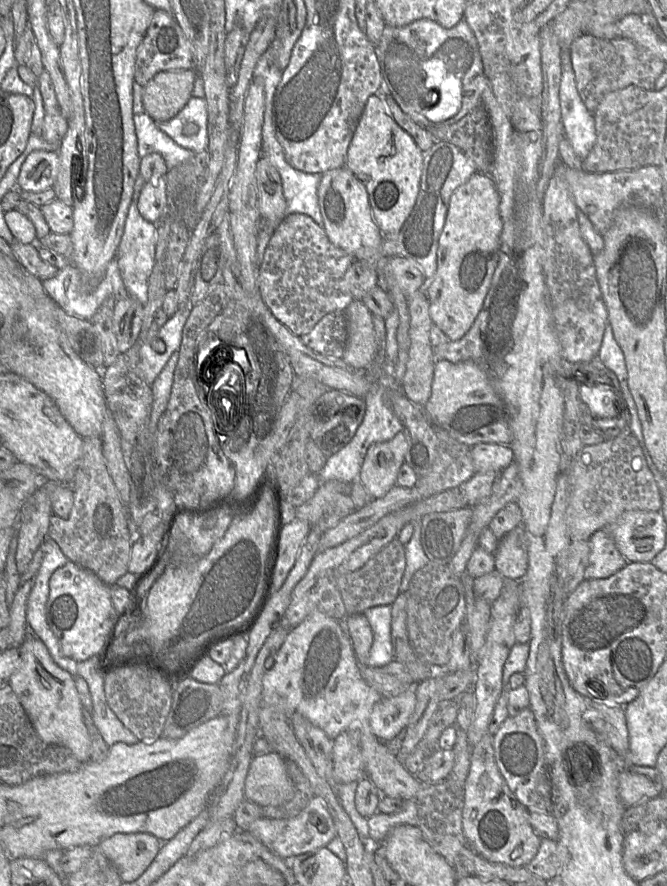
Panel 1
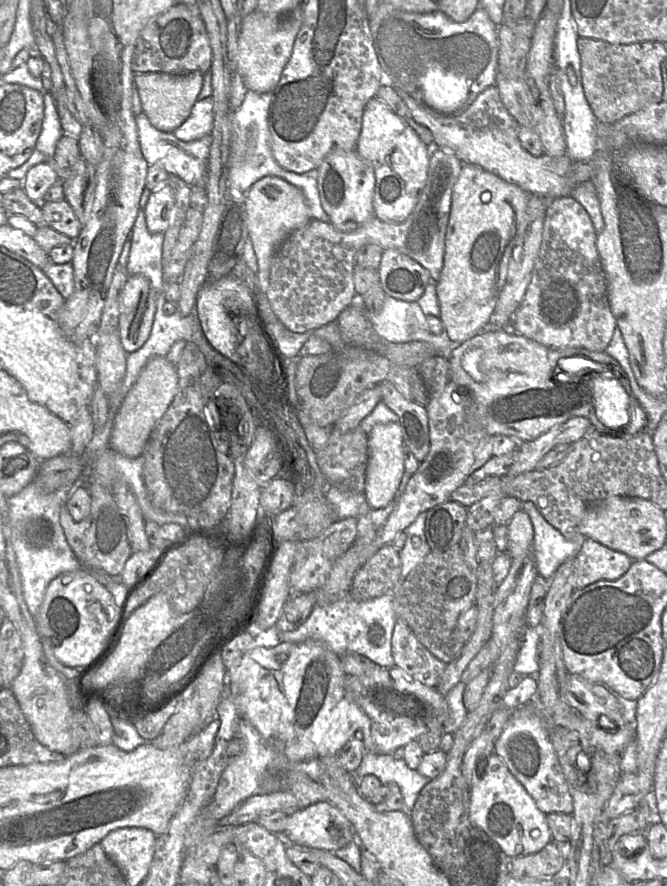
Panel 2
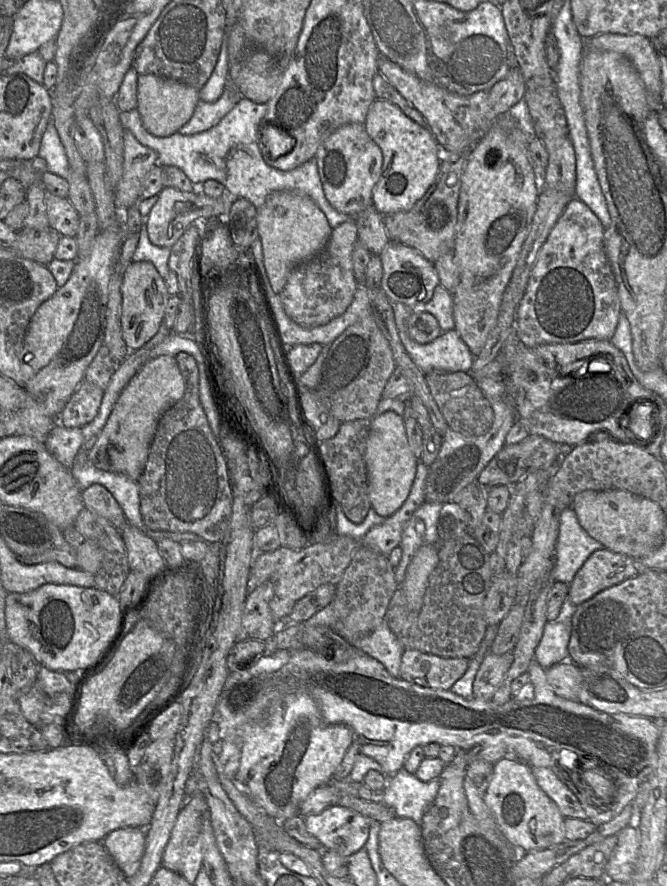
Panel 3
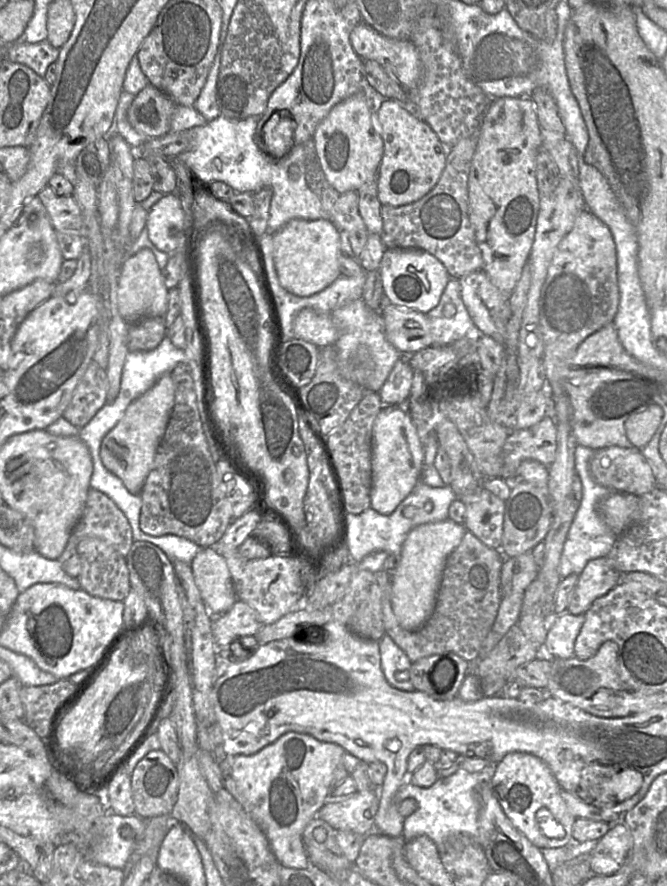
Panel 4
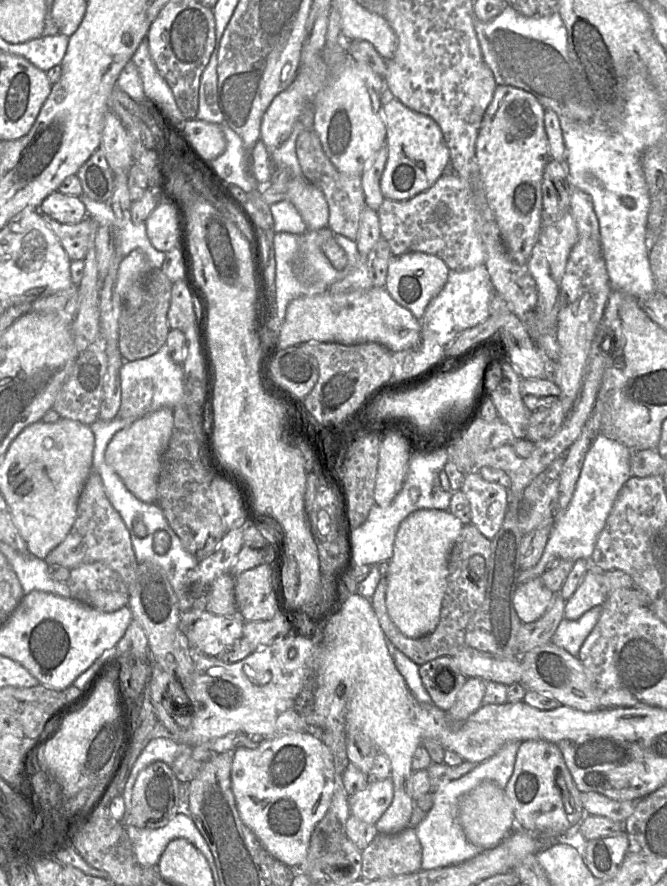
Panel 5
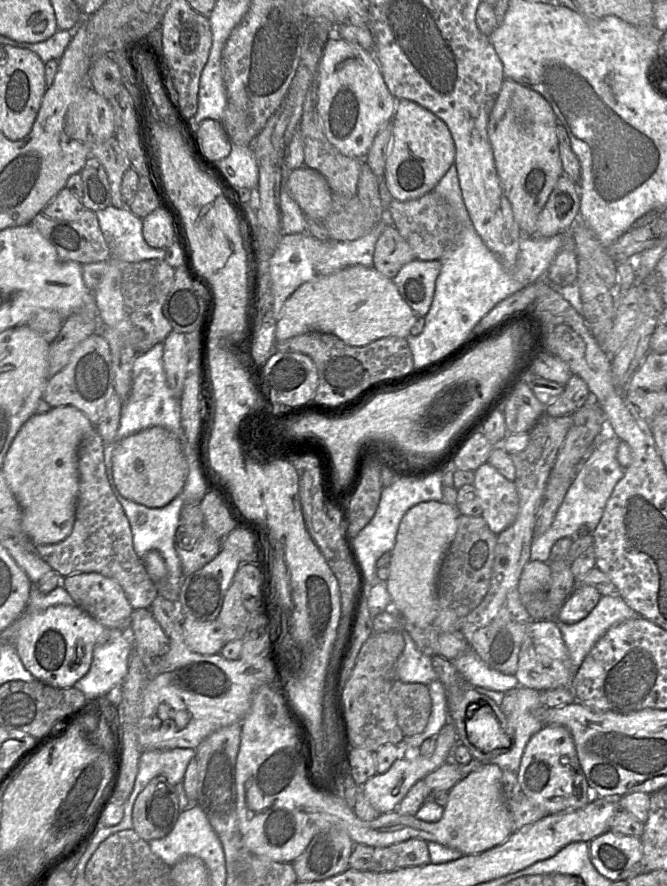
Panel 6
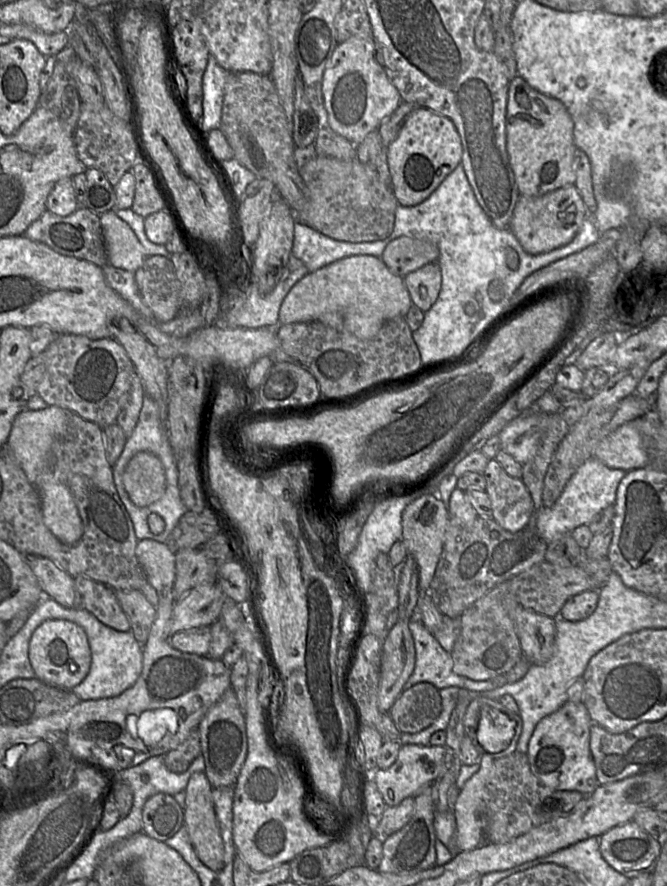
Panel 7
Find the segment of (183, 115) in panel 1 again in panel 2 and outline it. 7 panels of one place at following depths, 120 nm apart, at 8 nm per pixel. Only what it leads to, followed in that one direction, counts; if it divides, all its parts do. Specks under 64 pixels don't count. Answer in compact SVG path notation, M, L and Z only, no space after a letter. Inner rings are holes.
M207 97L196 101L189 117L173 132L173 135L183 142L195 141L210 134L213 122L213 99Z

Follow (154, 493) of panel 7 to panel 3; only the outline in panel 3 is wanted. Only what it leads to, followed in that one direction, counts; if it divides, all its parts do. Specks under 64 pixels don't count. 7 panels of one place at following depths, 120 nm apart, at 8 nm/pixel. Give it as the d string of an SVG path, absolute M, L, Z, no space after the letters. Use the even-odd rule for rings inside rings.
M160 355L147 360L122 390L97 438L83 441L81 450L87 451L89 461L96 468L121 473L138 481L159 419L182 398L184 390L184 380L174 356Z

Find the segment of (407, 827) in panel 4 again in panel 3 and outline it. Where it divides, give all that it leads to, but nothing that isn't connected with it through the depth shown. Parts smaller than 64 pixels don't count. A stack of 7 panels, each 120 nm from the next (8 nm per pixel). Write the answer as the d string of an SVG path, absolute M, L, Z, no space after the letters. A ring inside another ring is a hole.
M404 767L389 777L380 803L392 808L398 817L410 818L420 825L423 814L437 796L439 779L421 781Z

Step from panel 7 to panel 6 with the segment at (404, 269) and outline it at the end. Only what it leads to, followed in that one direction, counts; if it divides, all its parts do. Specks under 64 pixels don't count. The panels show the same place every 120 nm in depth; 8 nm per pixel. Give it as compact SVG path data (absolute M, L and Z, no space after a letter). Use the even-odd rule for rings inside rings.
M386 225L375 245L373 268L393 279L401 268L416 259L408 242L393 225Z

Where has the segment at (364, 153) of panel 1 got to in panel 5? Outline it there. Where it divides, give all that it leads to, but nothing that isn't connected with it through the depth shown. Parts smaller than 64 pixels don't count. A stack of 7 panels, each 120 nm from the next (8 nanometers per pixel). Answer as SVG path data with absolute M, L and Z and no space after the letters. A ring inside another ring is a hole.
M392 98L383 107L387 130L388 158L381 178L385 199L408 200L432 187L450 163L450 152L438 124L429 116L417 113L398 99Z

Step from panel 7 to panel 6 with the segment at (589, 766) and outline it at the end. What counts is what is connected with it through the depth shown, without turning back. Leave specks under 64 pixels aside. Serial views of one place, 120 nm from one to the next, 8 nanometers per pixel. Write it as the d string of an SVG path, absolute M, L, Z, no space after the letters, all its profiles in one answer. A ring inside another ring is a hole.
M545 725L531 737L525 747L517 777L523 792L548 814L583 808L596 795L580 765L573 737L561 725Z

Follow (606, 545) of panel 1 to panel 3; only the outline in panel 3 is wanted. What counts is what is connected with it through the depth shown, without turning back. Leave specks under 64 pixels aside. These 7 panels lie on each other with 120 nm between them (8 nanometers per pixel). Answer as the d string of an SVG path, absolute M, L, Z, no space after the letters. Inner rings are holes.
M603 547L593 552L577 571L569 586L568 599L575 606L578 606L602 590L634 577L645 569L649 568L643 568L634 558Z

